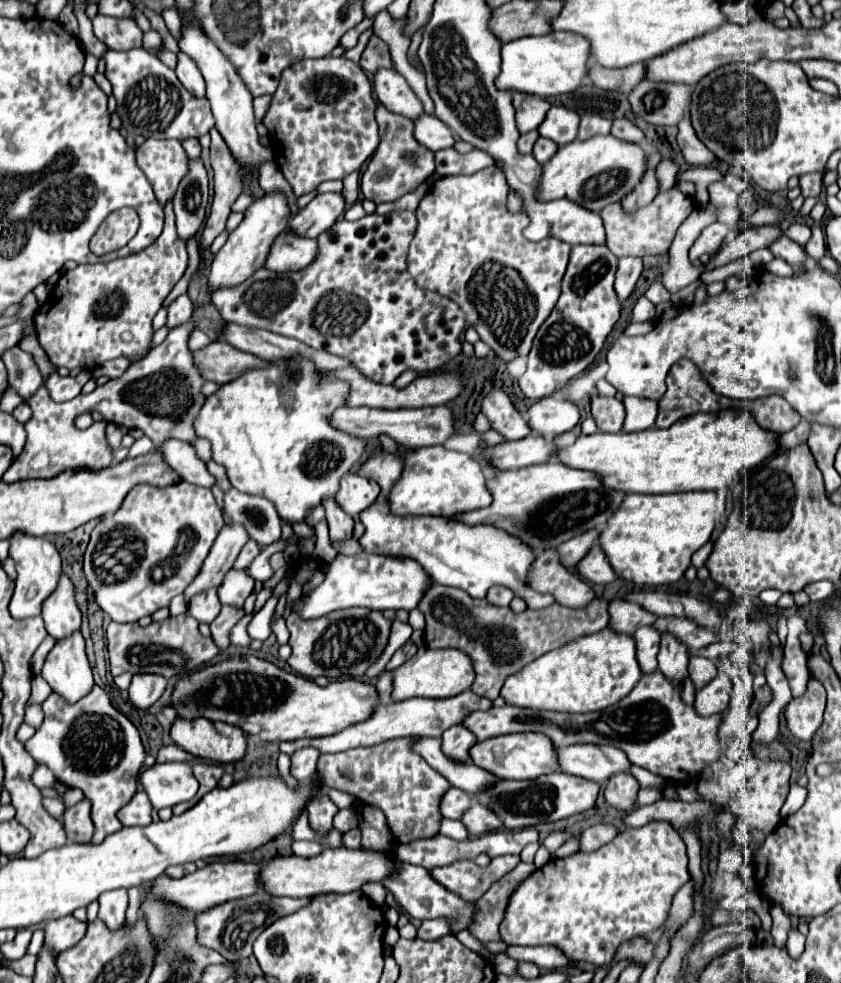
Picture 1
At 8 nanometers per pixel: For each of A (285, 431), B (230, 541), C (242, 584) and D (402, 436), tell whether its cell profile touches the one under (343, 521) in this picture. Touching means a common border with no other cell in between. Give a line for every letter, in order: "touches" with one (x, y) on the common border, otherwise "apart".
A: touches (326, 498)
B: apart
C: apart
D: apart

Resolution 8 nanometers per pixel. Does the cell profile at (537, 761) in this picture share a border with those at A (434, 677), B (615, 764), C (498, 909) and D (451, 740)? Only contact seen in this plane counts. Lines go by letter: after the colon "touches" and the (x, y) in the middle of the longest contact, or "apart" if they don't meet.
A: apart
B: touches (557, 760)
C: apart
D: touches (470, 749)

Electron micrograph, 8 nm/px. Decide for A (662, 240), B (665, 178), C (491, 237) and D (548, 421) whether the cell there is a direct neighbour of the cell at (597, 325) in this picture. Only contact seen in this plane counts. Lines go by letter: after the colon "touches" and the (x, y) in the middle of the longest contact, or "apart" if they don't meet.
A: touches (610, 250)
B: apart
C: touches (556, 301)
D: touches (548, 396)

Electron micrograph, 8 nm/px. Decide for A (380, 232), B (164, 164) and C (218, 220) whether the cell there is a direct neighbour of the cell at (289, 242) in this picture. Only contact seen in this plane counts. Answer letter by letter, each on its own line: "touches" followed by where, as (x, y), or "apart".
A: touches (297, 270)
B: apart
C: apart

